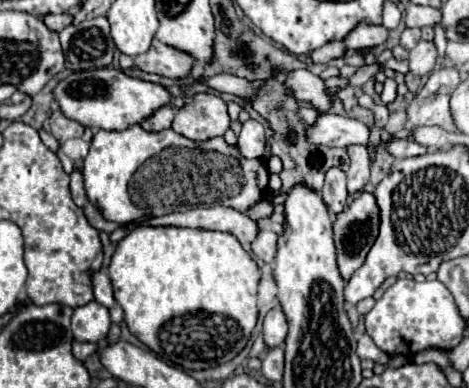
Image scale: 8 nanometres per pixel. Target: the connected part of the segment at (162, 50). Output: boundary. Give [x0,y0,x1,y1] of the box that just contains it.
[133,40,195,78]

